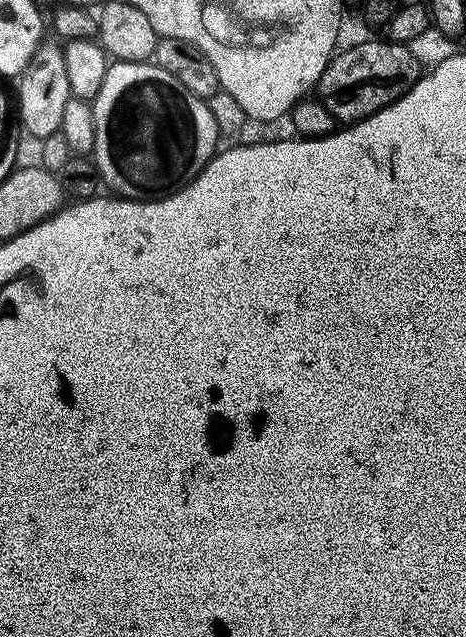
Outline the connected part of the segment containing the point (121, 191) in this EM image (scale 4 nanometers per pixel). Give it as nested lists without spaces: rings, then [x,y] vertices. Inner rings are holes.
[[[153,61],[144,63],[120,63],[111,62],[108,73],[104,77],[104,85],[100,85],[100,93],[92,101],[94,121],[95,121],[95,143],[92,152],[92,158],[103,184],[106,183],[111,187],[115,196],[124,199],[164,199],[168,195],[175,195],[181,187],[187,187],[189,183],[201,173],[203,167],[210,164],[210,160],[214,158],[219,150],[220,132],[216,125],[216,117],[212,117],[209,102],[200,97],[196,97],[188,89],[184,89],[184,85],[180,85],[180,81],[176,81],[176,77],[172,77],[172,73],[168,73],[168,69],[160,69],[158,64]]]

